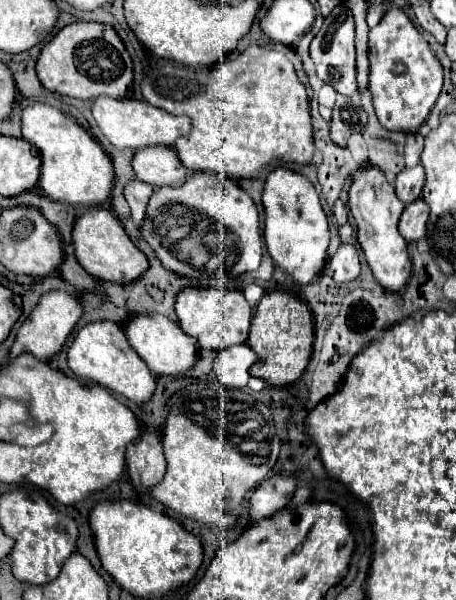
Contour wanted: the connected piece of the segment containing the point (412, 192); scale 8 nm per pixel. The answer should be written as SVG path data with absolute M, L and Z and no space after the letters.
M417 164L413 168L403 168L397 174L397 178L395 178L397 198L403 204L409 204L409 202L417 200L421 196L423 184L425 184L425 172L423 172L423 166L421 164Z

